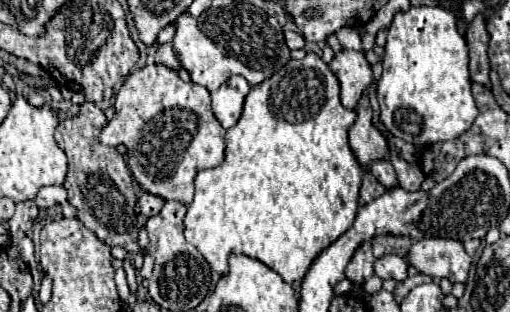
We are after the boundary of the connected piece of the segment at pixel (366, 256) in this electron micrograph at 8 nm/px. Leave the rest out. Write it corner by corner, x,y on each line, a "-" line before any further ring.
363,242
355,250
349,266
345,268
345,276
351,282
363,282
365,278
369,278
373,274
373,262
375,262
375,254
371,250
371,242

